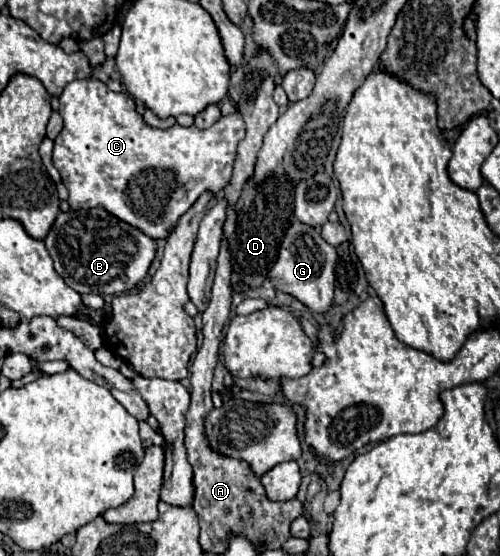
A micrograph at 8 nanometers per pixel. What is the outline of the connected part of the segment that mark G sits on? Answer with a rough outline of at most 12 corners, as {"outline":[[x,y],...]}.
{"outline":[[292,222],[268,270],[312,312],[334,300],[336,248]]}

